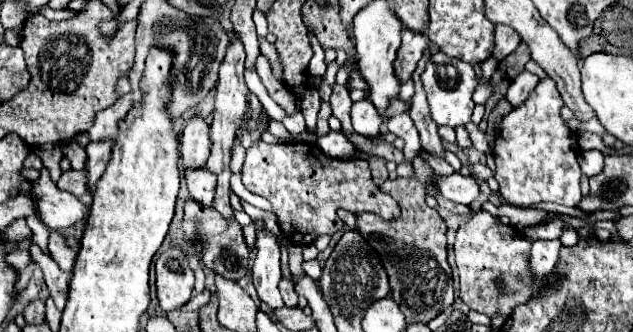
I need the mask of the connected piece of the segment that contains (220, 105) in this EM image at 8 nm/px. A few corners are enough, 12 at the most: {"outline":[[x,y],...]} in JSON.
{"outline":[[231,41],[219,67],[211,155],[213,207],[233,217],[229,161],[247,113],[245,51]]}

